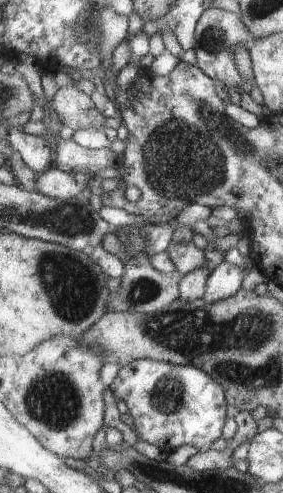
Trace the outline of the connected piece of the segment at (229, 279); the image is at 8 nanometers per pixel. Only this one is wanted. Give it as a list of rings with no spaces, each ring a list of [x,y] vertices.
[[[222,261],[209,276],[207,292],[203,300],[208,303],[220,302],[235,296],[242,288],[242,280],[248,270],[240,270],[230,262]]]

